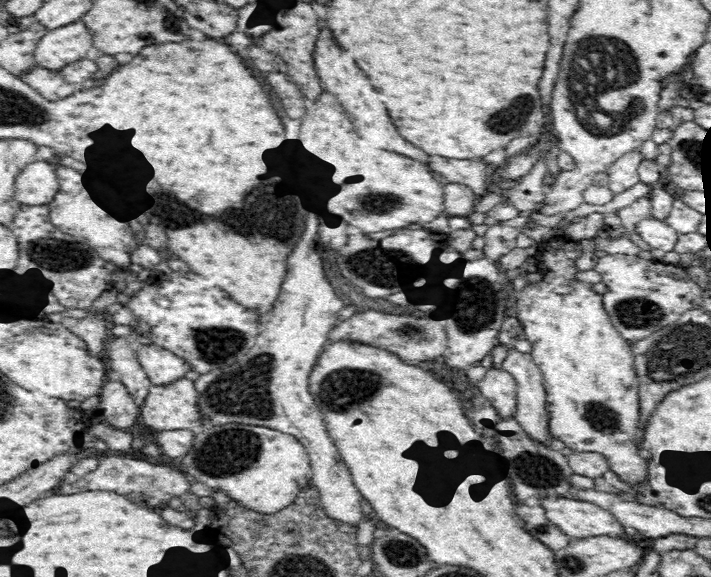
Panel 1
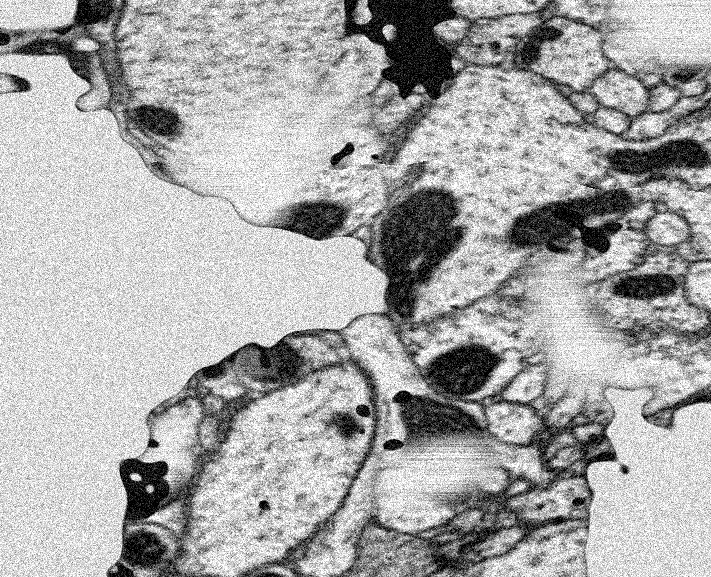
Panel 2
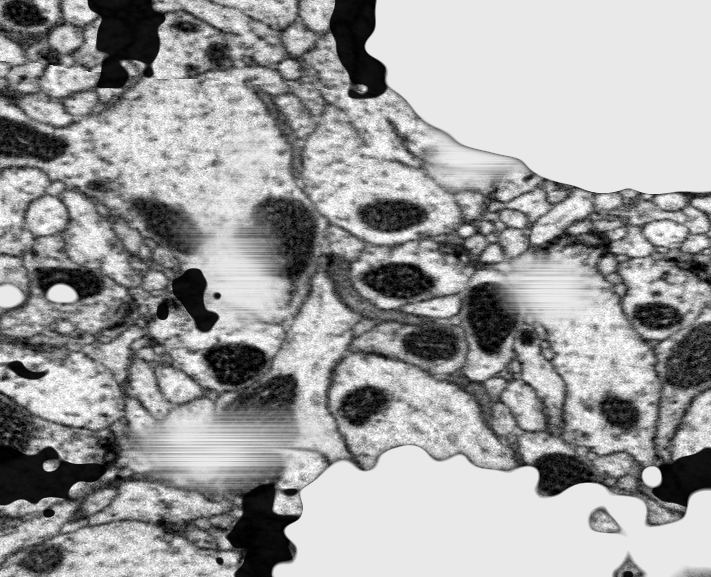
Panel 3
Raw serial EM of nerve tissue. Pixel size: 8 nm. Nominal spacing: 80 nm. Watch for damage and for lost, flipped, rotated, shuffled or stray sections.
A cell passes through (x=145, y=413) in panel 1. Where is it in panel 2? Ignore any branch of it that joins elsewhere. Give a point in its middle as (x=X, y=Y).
(x=515, y=424)

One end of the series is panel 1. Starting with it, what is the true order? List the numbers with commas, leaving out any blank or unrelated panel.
1, 3, 2

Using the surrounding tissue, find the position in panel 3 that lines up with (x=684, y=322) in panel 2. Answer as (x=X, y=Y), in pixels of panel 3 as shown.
(x=27, y=322)

